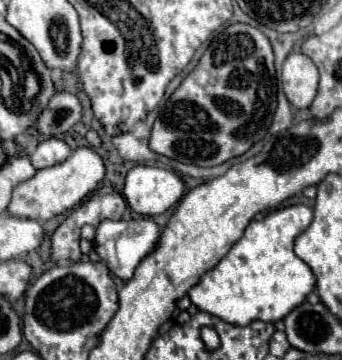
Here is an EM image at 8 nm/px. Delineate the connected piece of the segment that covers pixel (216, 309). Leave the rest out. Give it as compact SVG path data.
M303 204L279 208L261 220L253 220L227 256L213 270L205 272L199 284L189 290L191 302L199 310L237 326L245 326L253 320L283 320L293 308L303 304L315 288L315 274L293 252L295 238L311 224L311 220L313 210Z

